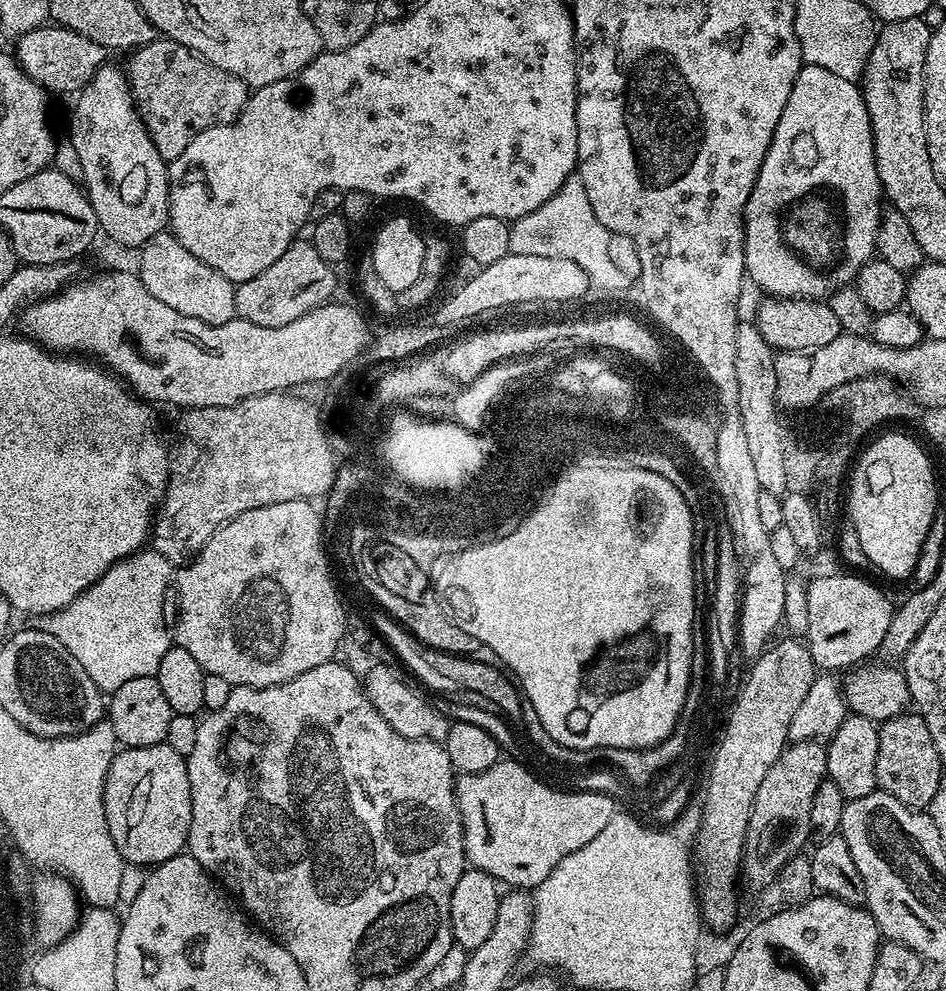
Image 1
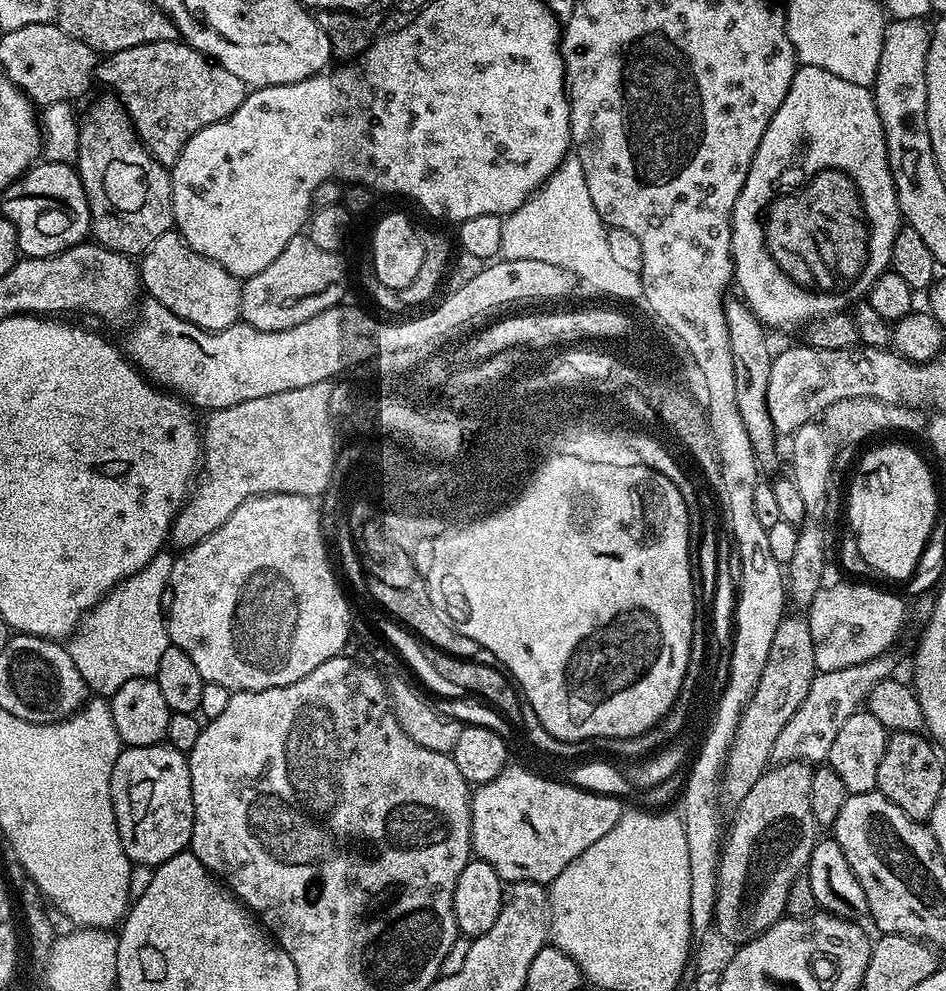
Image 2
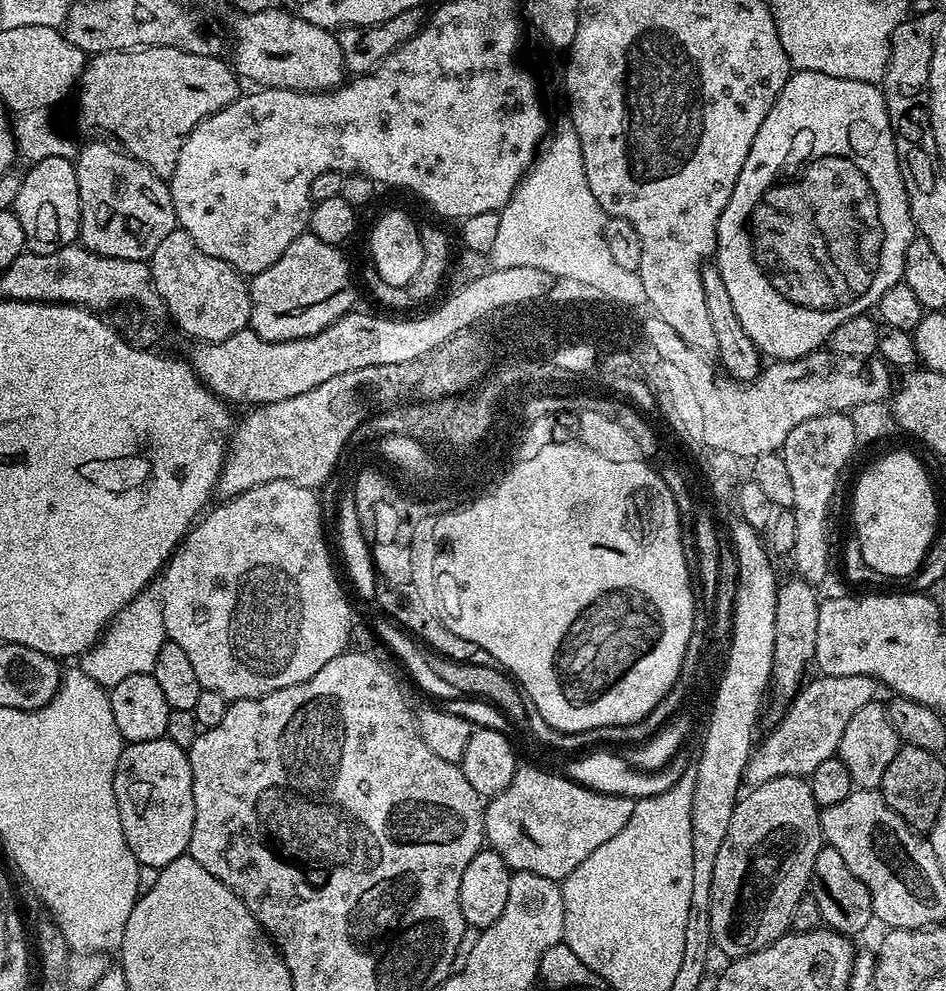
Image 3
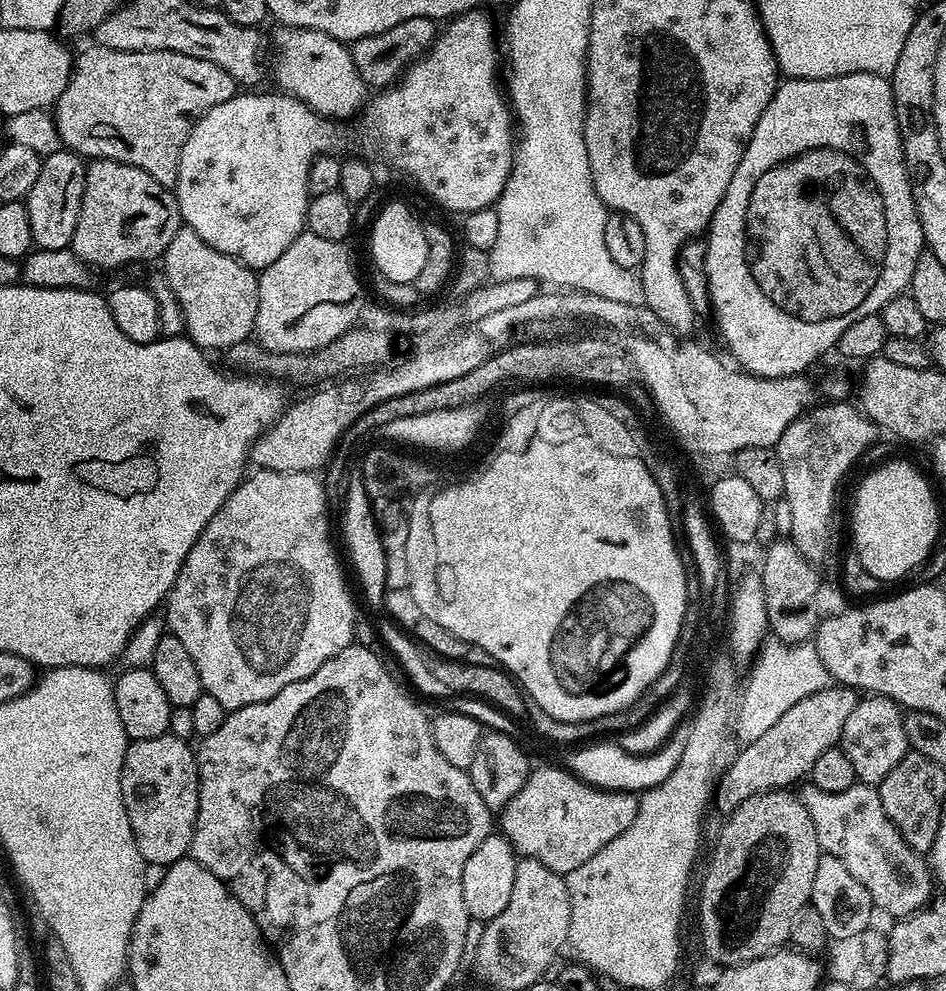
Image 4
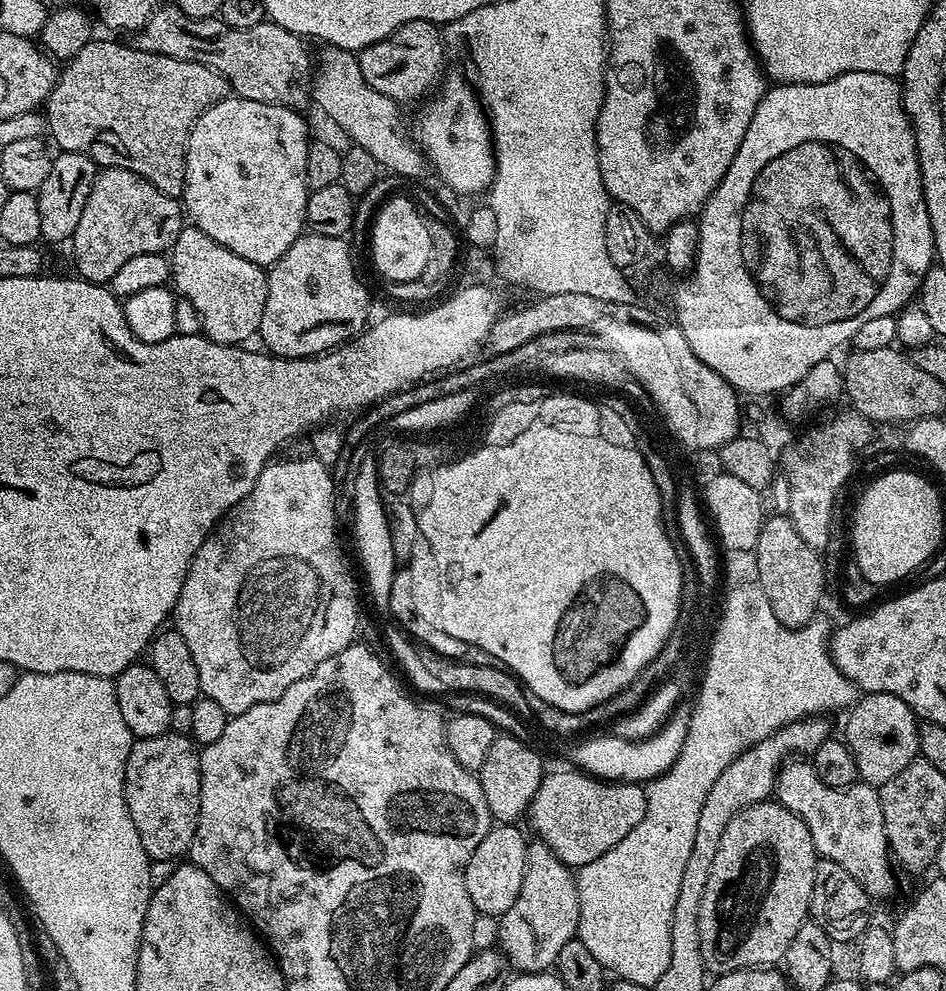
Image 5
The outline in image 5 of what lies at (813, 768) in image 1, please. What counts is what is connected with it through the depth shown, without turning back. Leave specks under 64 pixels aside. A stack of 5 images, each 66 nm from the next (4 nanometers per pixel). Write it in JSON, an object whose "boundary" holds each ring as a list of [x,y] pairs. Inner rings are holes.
{"boundary":[[[775,799],[746,806],[730,818],[730,826],[726,826],[726,834],[722,834],[718,842],[698,913],[702,958],[709,973],[723,974],[743,968],[776,966],[783,961],[798,928],[809,919],[808,907],[814,890],[817,859],[818,853],[806,822]]]}

